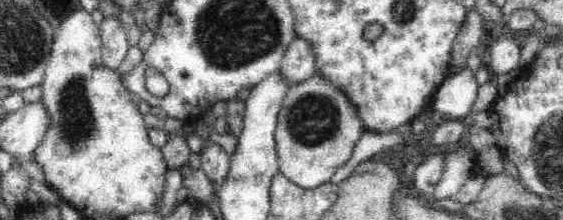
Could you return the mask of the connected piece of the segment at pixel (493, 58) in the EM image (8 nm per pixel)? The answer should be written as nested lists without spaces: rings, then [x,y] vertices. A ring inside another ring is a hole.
[[[503,35],[490,45],[490,58],[492,77],[519,71],[520,47],[508,35]]]

